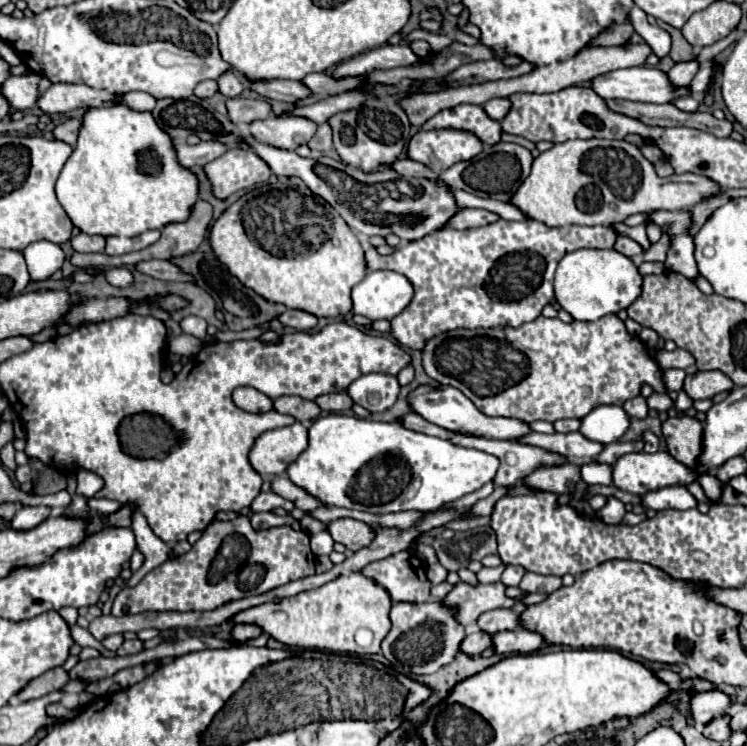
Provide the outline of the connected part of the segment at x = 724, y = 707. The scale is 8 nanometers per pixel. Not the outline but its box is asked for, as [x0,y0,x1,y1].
[692,690,730,724]

